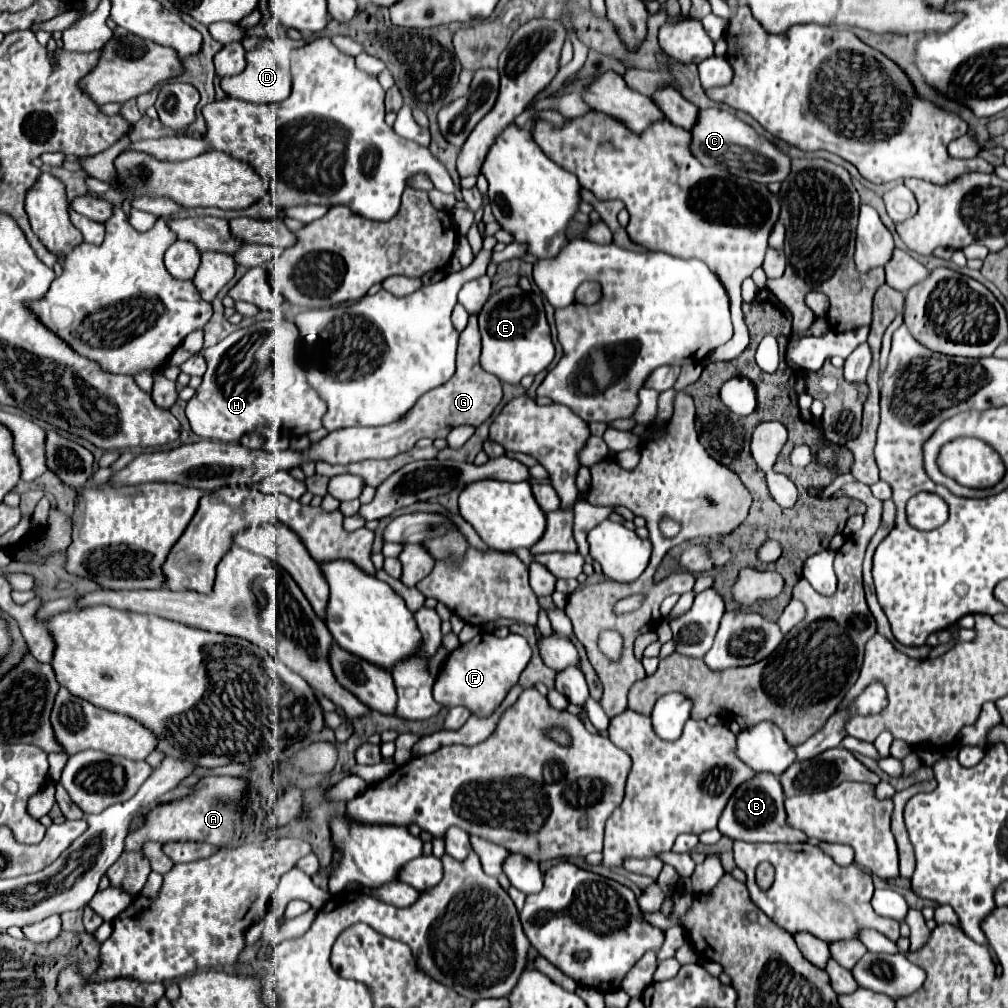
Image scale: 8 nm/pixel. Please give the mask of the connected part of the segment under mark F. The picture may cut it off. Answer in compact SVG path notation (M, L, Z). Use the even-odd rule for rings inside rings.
M480 632L476 638L460 644L458 650L450 652L446 668L442 668L434 682L434 700L438 700L442 708L464 706L474 716L492 716L506 698L508 690L518 682L520 672L530 662L530 656L532 650L528 642L518 634L508 634L508 638L496 638L490 632Z

